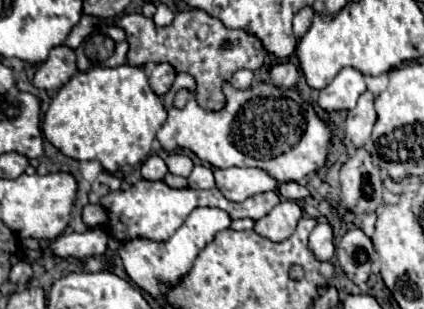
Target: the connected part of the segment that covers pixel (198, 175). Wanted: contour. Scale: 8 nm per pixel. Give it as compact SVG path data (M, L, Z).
M195 165L195 169L191 171L187 179L189 179L191 189L213 189L215 187L213 171L207 165Z

